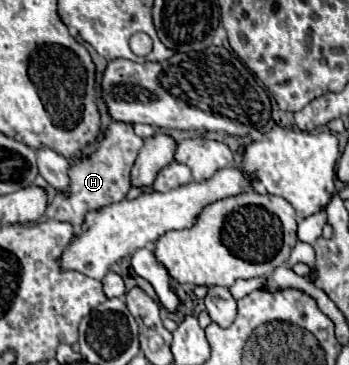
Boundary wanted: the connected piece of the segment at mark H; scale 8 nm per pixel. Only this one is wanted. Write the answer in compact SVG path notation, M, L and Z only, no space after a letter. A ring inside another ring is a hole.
M112 121L110 129L104 133L104 139L100 141L98 149L92 155L82 155L78 157L72 165L70 165L70 181L72 181L72 191L70 197L62 197L58 195L46 209L48 219L54 221L68 221L72 223L76 229L82 227L86 213L90 211L98 211L106 205L118 203L124 199L124 195L130 191L130 169L136 161L136 155L142 147L142 139L132 131L130 123L120 123L120 121Z

